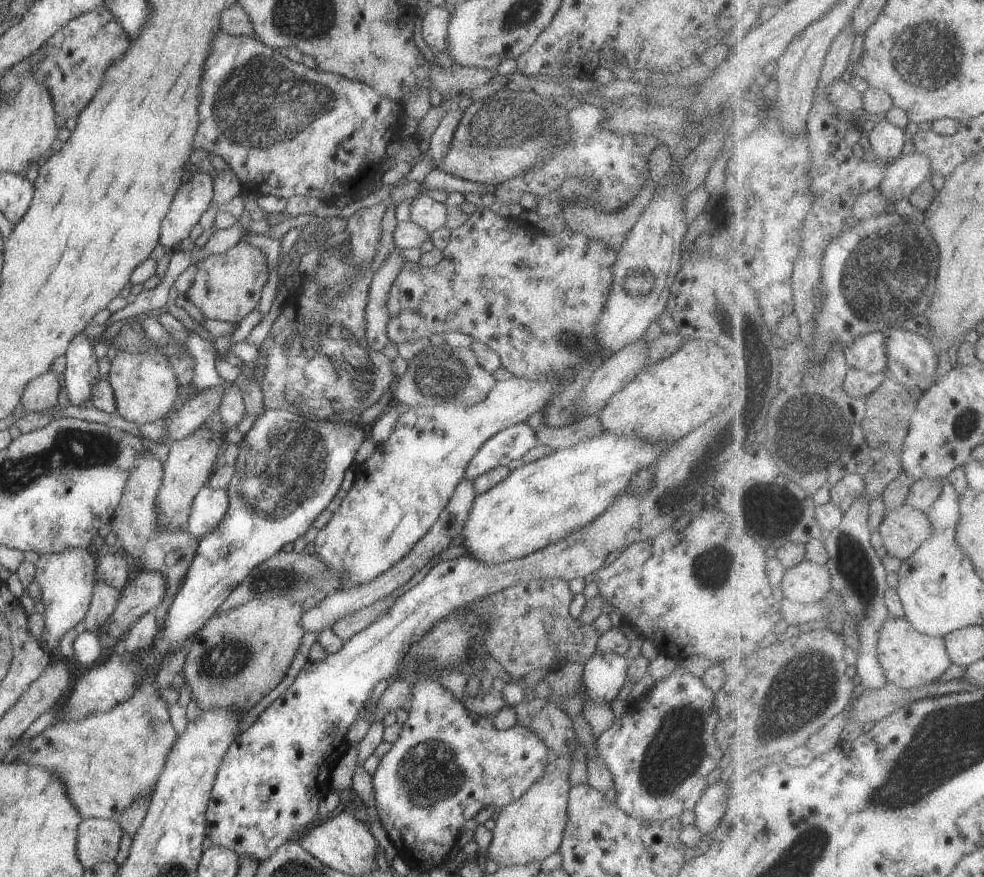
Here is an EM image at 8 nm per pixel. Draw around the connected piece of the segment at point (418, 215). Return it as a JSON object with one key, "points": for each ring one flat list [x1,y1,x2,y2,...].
{"points":[[421,192,410,206,410,221,428,234,446,225,448,206,436,202,429,196,429,192]]}

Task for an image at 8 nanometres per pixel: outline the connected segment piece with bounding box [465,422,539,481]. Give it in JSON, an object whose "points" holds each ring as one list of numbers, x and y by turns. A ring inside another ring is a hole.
{"points":[[527,422,514,424,500,430,476,452,465,478,474,481,478,476,500,466,508,467,512,460,523,459,534,446,539,446,536,431]]}

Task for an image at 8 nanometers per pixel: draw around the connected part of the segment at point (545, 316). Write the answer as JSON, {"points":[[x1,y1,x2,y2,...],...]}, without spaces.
{"points":[[489,207,476,208,474,214,450,235,443,259,431,268,405,261,388,292,386,308,390,312,387,336,396,345,410,340,430,338,433,334,458,332,472,336,494,350,502,366,517,378,540,380,560,374,564,386,544,408,544,423,564,428,574,423,574,400,590,380,592,372,605,360,598,356,596,328,600,312,612,290,617,252,603,241,593,240,570,230,546,234,530,222,495,216]]}

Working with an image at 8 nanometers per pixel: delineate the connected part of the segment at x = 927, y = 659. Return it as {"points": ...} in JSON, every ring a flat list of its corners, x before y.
{"points":[[891,615,882,630,880,641,880,663,889,681,901,688,919,689,938,682,953,664,945,638,920,632,907,617]]}

